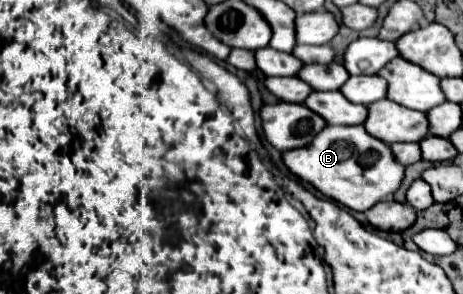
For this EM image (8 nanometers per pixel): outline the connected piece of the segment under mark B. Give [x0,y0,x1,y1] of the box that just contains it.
[283,126,405,212]

